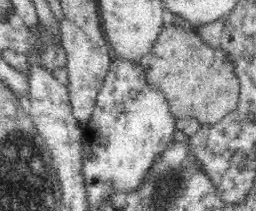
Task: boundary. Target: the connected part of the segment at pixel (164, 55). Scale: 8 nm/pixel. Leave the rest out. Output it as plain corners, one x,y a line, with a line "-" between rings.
183,22
165,23
153,48
139,63
148,83
165,95
177,120
196,118
202,126
213,125
237,110
240,80
234,73
234,62
222,48
207,46
197,31

